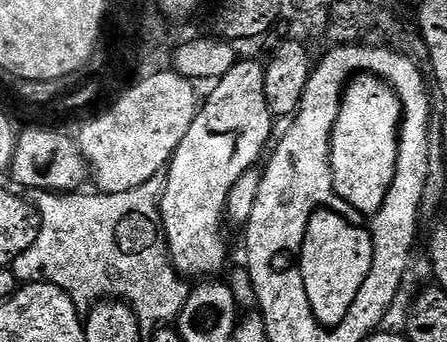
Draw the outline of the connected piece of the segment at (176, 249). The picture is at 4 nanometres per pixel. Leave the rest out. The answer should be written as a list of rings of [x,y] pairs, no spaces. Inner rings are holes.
[[[240,58],[225,73],[225,77],[214,84],[211,96],[205,99],[195,114],[189,133],[177,145],[169,166],[166,168],[167,184],[159,202],[163,215],[162,229],[167,236],[167,248],[176,271],[184,277],[215,277],[227,263],[227,239],[223,236],[223,223],[227,219],[227,202],[236,190],[239,178],[258,161],[264,158],[271,139],[273,116],[265,97],[265,67],[255,59]]]

